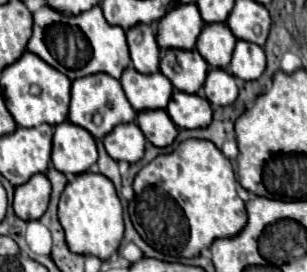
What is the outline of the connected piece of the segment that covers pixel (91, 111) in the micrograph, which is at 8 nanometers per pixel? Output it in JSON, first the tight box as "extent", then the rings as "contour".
{"extent":[68,72,136,138],"contour":[[[98,72],[72,82],[72,102],[70,102],[68,118],[70,122],[86,128],[94,138],[104,138],[106,134],[112,132],[114,126],[136,120],[136,112],[130,106],[128,98],[124,96],[120,82],[104,72]]]}

